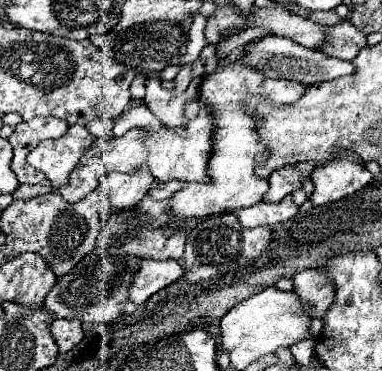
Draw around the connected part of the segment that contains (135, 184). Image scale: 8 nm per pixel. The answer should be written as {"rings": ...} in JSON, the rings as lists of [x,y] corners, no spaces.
{"rings":[[[141,165],[141,169],[135,169],[135,173],[117,173],[117,177],[105,177],[99,187],[103,193],[109,193],[109,211],[117,211],[135,207],[147,195],[153,181],[155,179],[147,165]]]}

